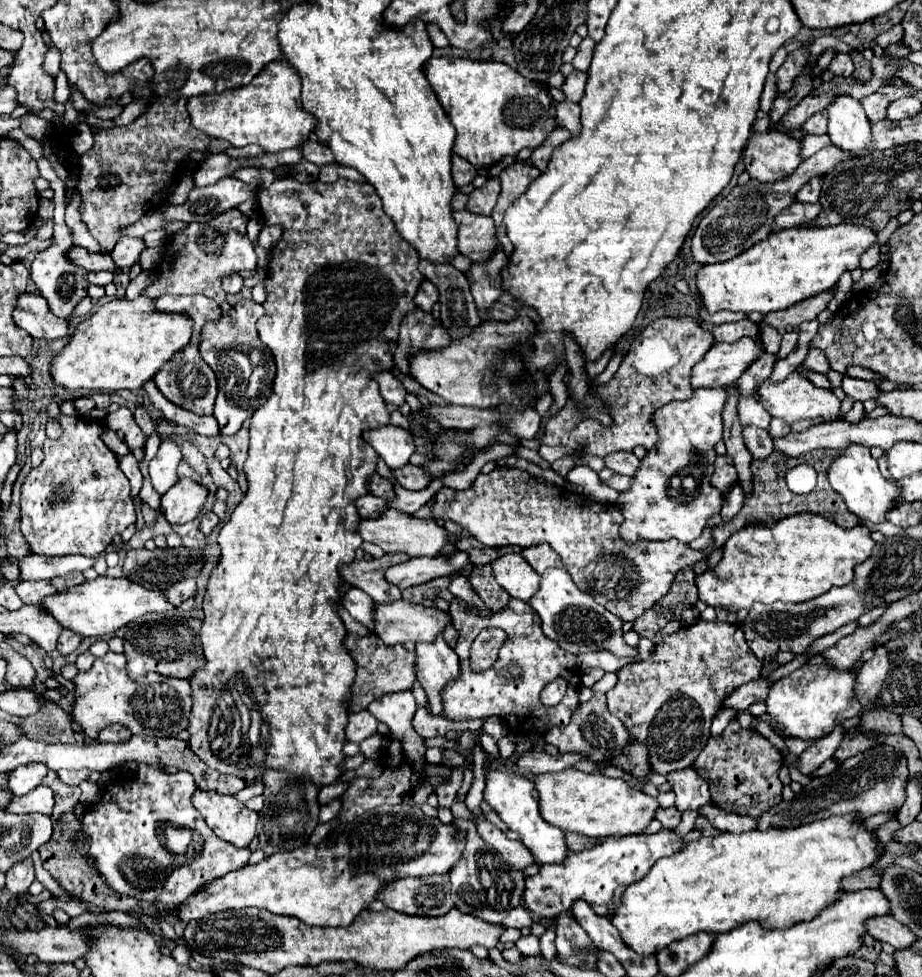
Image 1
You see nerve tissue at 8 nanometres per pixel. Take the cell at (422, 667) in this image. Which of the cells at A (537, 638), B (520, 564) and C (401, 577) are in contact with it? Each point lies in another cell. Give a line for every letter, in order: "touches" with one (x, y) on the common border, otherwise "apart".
A: touches (450, 680)
B: apart
C: apart

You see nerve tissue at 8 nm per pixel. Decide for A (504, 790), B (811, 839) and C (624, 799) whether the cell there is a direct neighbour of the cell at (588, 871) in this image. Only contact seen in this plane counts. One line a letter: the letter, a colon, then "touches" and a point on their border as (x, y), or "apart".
A: touches (556, 863)
B: touches (663, 857)
C: touches (617, 836)

